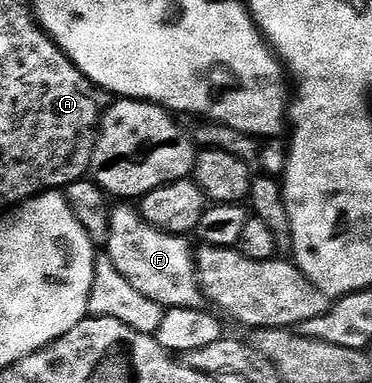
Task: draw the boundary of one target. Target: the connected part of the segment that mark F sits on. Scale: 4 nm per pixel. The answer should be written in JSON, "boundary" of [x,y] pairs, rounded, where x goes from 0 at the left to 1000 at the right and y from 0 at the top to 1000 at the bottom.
{"boundary":[[[312,535],[290,564],[285,663],[306,687],[306,700],[382,773],[398,775],[438,807],[454,802],[546,804],[554,783],[538,762],[538,736],[527,721],[522,645],[489,614],[460,614],[414,598],[376,564],[355,535]]]}

